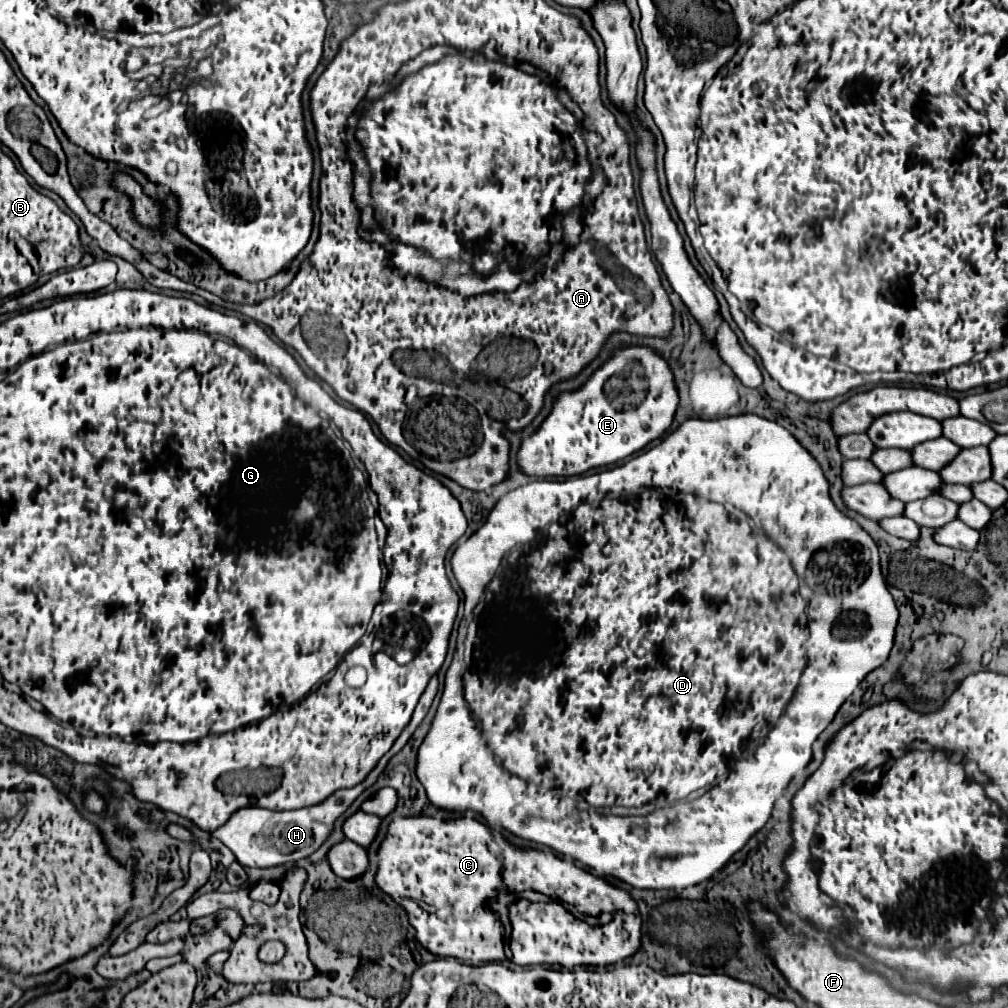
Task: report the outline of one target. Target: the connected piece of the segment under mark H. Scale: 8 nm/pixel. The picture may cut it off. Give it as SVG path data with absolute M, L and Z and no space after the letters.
M433 676L429 686L425 688L425 692L423 692L423 696L421 696L421 700L419 700L419 704L417 704L417 708L413 712L413 720L407 724L405 732L397 738L397 744L393 744L389 754L385 754L383 760L379 760L377 768L373 768L373 772L369 772L369 776L361 784L357 784L355 788L335 792L333 796L329 796L329 800L325 800L321 804L315 804L315 806L309 806L309 808L301 808L301 810L277 812L277 810L261 808L261 806L241 808L229 818L227 824L213 830L213 836L217 836L227 848L231 848L237 862L241 866L245 866L245 868L271 868L271 866L281 866L281 864L289 864L289 862L295 864L295 862L299 862L303 858L309 858L313 854L313 850L319 850L321 844L329 838L329 834L333 832L335 820L349 810L349 806L355 802L355 798L361 792L365 792L369 786L373 786L377 782L379 774L385 770L389 760L407 744L407 740L413 736L415 728L421 724L427 710L431 708L435 694L437 694L437 676Z

